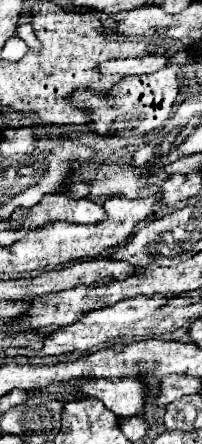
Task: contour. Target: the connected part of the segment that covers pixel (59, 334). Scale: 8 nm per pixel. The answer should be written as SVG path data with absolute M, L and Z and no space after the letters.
M154 294L154 296L136 296L136 298L128 298L128 300L120 300L114 306L108 308L98 308L96 312L86 312L80 322L74 322L70 326L64 326L60 330L54 330L50 336L44 338L44 346L40 352L36 352L36 356L48 356L48 354L68 354L74 350L90 350L98 344L108 344L108 342L116 342L116 340L128 340L128 338L156 338L160 334L164 334L166 330L160 328L164 316L160 314L160 310L168 304L170 298L162 296L162 294Z

